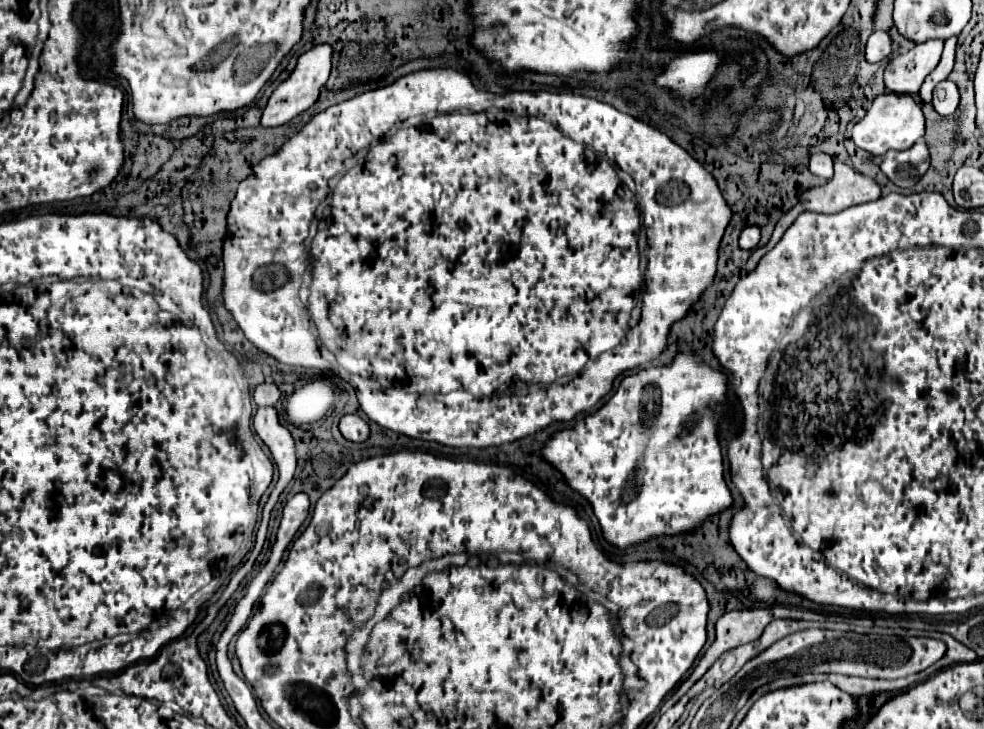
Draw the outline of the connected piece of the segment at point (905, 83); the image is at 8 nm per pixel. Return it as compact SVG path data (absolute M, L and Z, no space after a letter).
M935 38L893 58L885 68L885 86L897 94L917 94L923 80L937 68L941 52L943 40Z

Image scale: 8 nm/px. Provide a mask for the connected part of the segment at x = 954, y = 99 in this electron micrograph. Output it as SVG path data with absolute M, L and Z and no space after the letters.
M943 80L935 86L933 92L933 106L941 116L949 116L959 106L959 90L951 80Z

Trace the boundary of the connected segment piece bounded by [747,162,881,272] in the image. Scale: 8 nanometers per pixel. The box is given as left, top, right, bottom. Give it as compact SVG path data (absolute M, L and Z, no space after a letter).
M837 162L835 164L835 174L833 174L833 178L829 180L829 182L825 182L823 186L815 186L815 188L809 188L809 190L805 190L801 196L799 196L799 202L797 202L797 206L793 206L779 222L777 222L777 226L775 226L775 232L773 232L773 236L771 236L771 240L763 246L763 248L757 248L757 250L753 250L753 254L751 254L751 258L747 260L747 272L753 272L755 268L757 268L757 264L759 264L759 260L761 260L761 256L763 254L767 254L779 240L781 240L781 236L785 234L785 230L795 222L795 218L803 212L803 210L811 210L811 212L821 212L821 214L837 214L837 212L841 212L841 210L845 210L845 208L849 208L849 206L855 206L855 204L863 204L863 202L871 202L871 200L877 200L881 196L881 188L879 188L879 184L875 182L875 180L871 180L871 178L867 178L867 176L863 176L863 174L859 174L859 172L855 172L851 166L847 166L847 164L843 164L843 162Z

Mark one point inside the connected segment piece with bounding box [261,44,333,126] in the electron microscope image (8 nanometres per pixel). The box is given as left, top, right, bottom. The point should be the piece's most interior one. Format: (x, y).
(300, 91)

